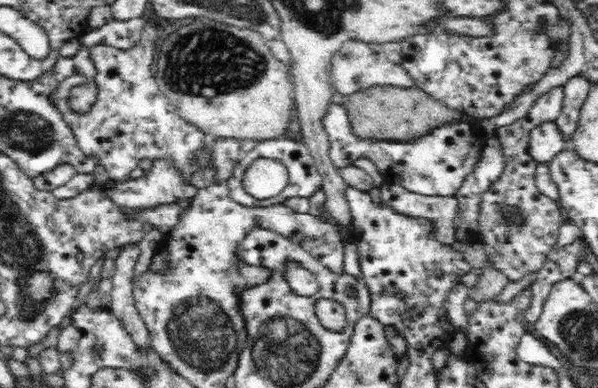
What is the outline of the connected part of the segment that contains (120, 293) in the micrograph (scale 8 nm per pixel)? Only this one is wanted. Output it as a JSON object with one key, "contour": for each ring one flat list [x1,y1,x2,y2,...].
{"contour":[[133,242,122,245,121,251,114,261,115,269,111,276,113,287,110,293,112,300,108,308,113,312,116,322,125,326,127,332,131,332,135,342,141,347,147,347,151,345,151,337,138,314,133,297,133,269,141,255,137,244,137,242]]}

